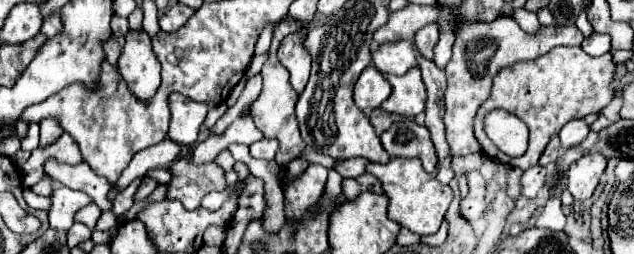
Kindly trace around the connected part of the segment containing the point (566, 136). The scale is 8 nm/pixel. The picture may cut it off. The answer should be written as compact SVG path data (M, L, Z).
M574 120L574 122L568 122L562 130L560 130L560 144L562 148L572 148L576 144L580 144L590 132L590 126L584 122L584 120Z

